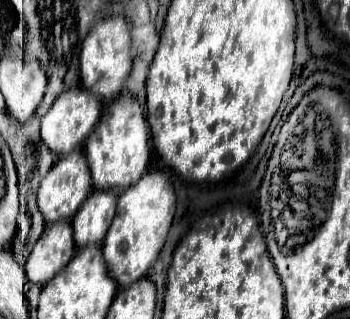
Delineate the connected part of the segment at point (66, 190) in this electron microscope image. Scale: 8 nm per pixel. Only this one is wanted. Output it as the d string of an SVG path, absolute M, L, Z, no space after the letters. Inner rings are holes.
M74 149L66 157L58 157L58 161L52 165L52 169L46 173L46 177L40 181L38 187L38 207L48 223L54 223L58 219L70 219L82 205L82 201L92 191L92 179L90 169L86 165L86 159L82 155L82 149Z

